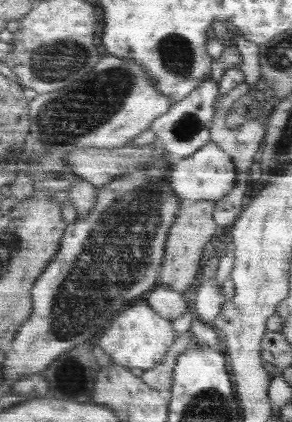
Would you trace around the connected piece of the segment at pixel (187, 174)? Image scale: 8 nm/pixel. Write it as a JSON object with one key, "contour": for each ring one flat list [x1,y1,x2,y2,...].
{"contour":[[210,141,210,144,196,154,173,163,168,179,170,187,174,187,176,193,182,197,182,201,187,204,204,199,223,199,236,188,236,161,232,154,218,146,216,142]]}

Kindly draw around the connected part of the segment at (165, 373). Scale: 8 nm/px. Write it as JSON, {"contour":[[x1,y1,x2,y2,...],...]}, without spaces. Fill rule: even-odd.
{"contour":[[192,331,180,335,178,340,176,340,176,344,168,352,166,360,159,367,145,370,141,378,155,390,171,390,175,386,175,370,178,359,188,350,192,341,194,341,194,333]]}

